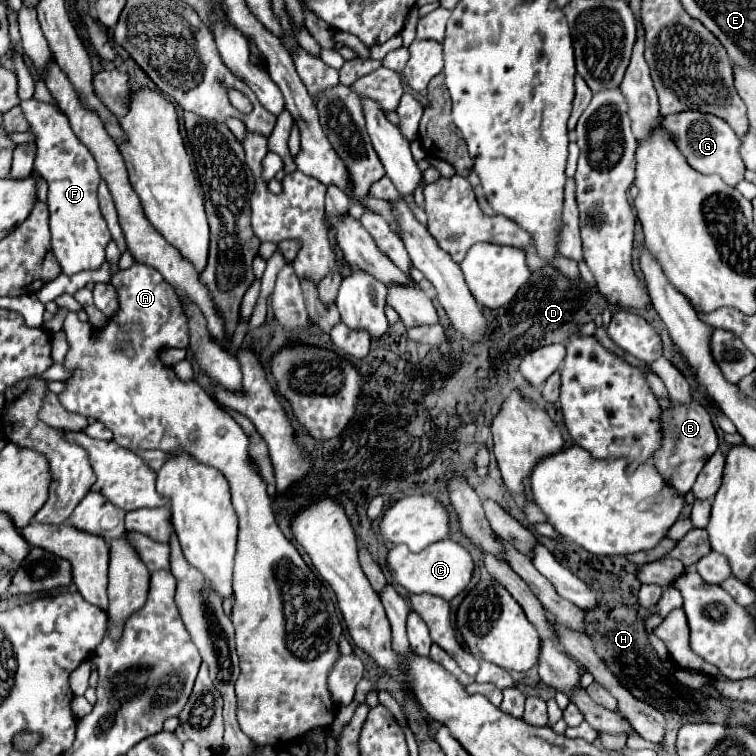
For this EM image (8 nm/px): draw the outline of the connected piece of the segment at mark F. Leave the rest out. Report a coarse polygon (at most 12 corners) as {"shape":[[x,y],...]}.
{"shape":[[21,101],[65,275],[105,263],[93,155],[53,105]]}

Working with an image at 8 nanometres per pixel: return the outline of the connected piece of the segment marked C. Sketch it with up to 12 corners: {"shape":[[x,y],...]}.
{"shape":[[451,539],[421,553],[395,545],[393,579],[445,601],[471,581],[473,559]]}

